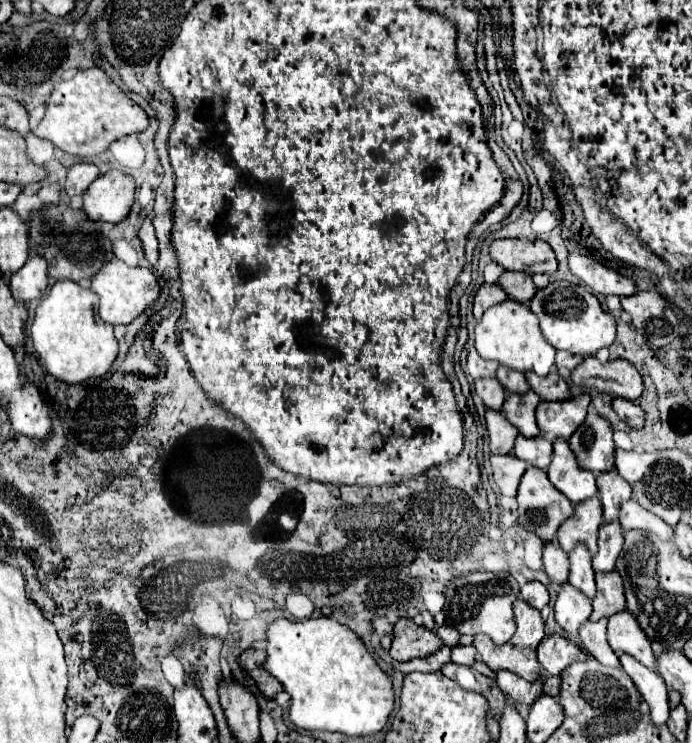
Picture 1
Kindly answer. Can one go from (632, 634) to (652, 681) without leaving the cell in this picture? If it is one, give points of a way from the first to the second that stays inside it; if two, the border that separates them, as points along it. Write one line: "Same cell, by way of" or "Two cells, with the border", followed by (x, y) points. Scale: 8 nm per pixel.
Two cells, with the border (617, 653), (625, 652), (630, 654), (630, 656), (635, 656), (636, 660), (639, 660), (644, 666), (657, 671)

